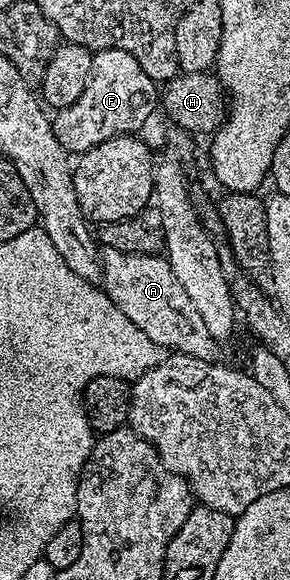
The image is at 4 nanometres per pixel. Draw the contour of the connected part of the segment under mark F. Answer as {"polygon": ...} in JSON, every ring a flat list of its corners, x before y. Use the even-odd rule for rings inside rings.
{"polygon":[[98,50,92,55,92,67,86,88,74,104,55,111,52,131,62,148,79,156,90,148,119,134,136,134,158,110,158,83,142,72,142,64,121,50]]}

